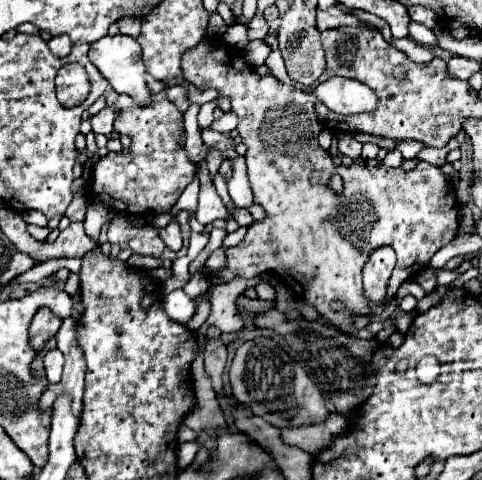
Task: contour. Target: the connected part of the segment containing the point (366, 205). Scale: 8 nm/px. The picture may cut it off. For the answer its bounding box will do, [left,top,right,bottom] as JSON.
[182,37,458,333]

